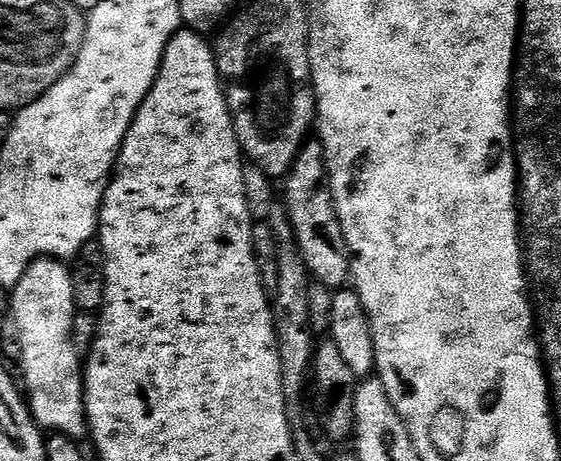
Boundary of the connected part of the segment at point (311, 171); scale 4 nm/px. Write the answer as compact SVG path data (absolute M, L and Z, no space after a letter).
M304 142L297 152L297 160L293 160L290 172L285 175L286 182L287 219L295 229L295 239L307 265L307 273L314 281L328 286L332 292L346 287L351 278L351 253L347 250L345 232L339 223L337 208L327 181L327 161L322 142Z

